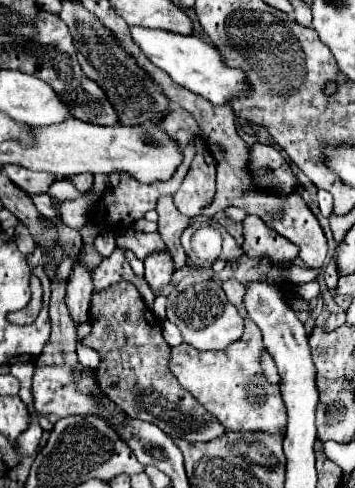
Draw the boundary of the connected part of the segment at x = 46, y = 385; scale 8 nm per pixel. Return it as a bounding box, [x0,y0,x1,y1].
[33,367,109,423]

